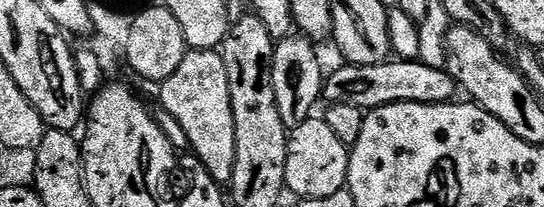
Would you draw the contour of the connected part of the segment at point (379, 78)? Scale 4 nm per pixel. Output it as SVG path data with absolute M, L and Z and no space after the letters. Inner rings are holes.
M393 58L378 65L340 65L324 81L323 98L329 104L354 105L366 113L395 103L450 103L457 98L458 84L442 68L431 68L414 59Z

